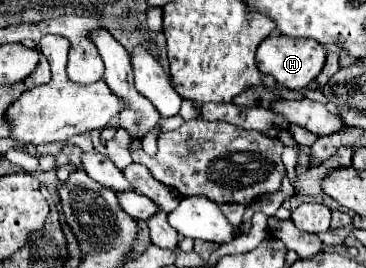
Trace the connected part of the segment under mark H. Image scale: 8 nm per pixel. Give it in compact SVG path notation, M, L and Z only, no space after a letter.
M273 33L259 45L255 59L259 71L265 75L273 75L279 85L289 89L305 89L311 81L315 81L315 77L321 73L325 65L325 47L313 39L297 39Z

